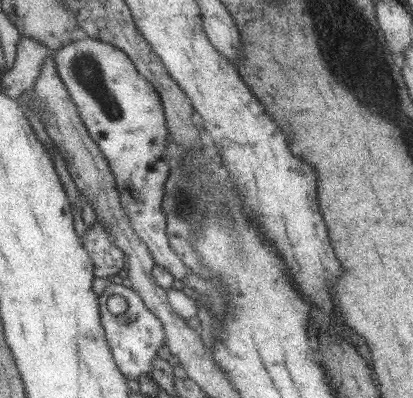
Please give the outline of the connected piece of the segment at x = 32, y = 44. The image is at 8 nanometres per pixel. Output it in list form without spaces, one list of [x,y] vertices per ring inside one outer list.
[[[24,35],[19,38],[16,50],[14,64],[4,72],[1,82],[4,94],[19,100],[22,93],[33,90],[45,58],[52,50],[36,39]]]

